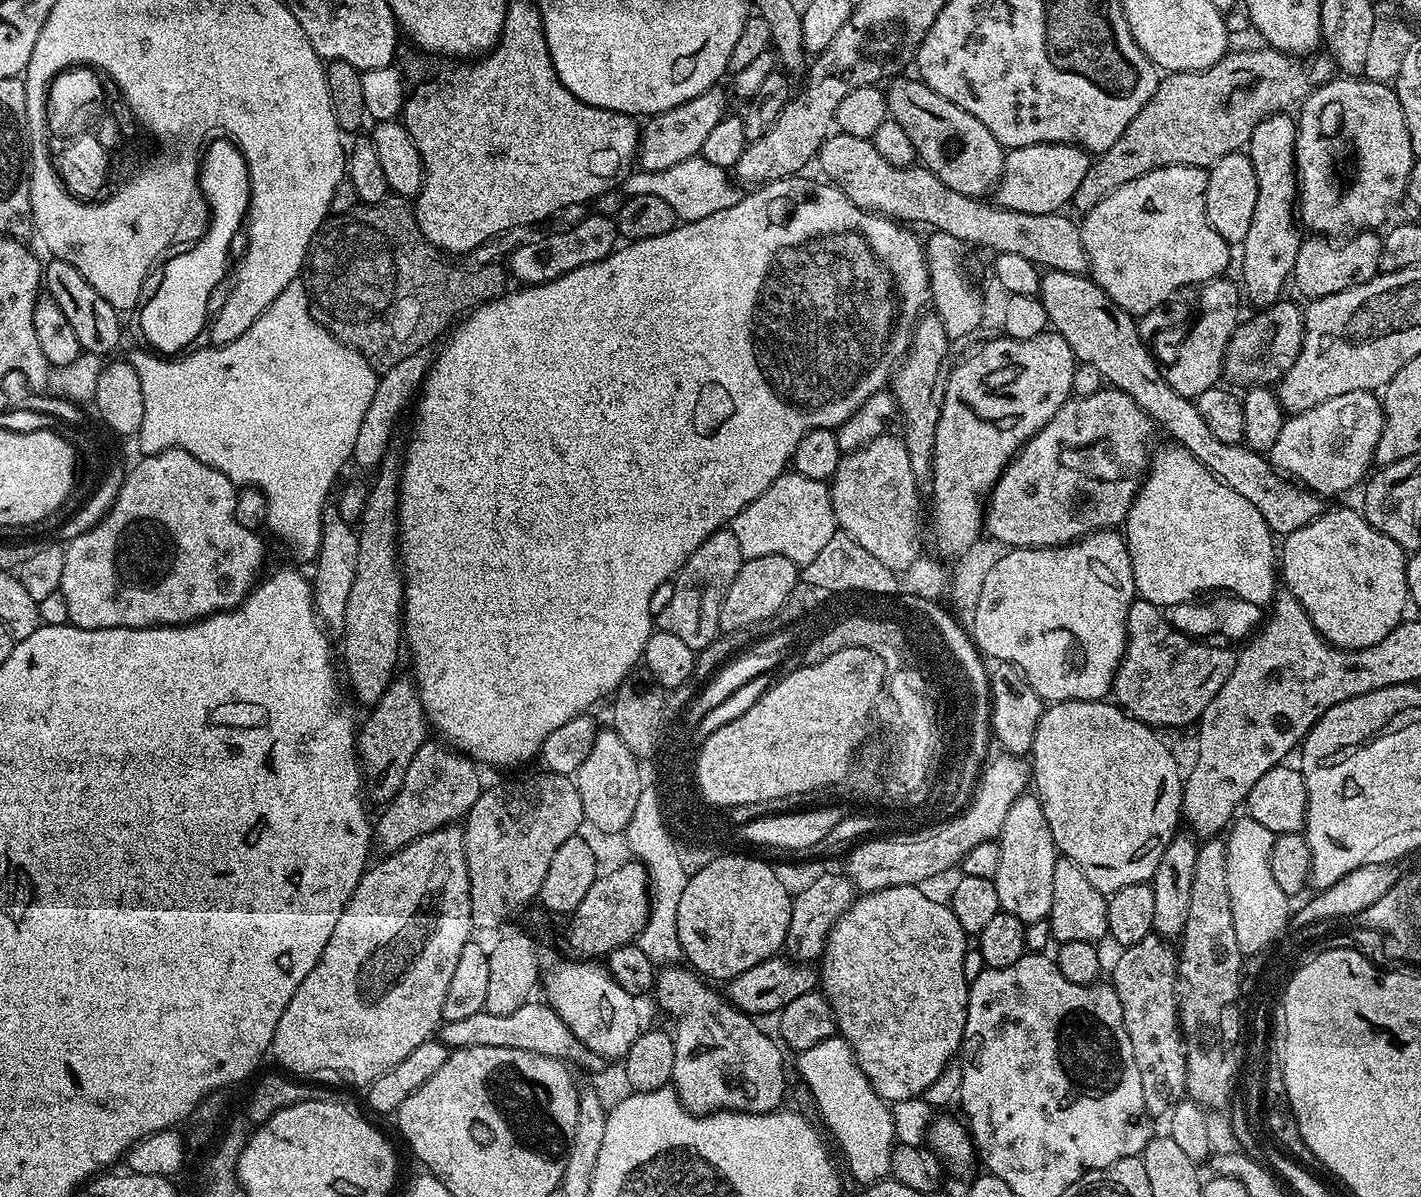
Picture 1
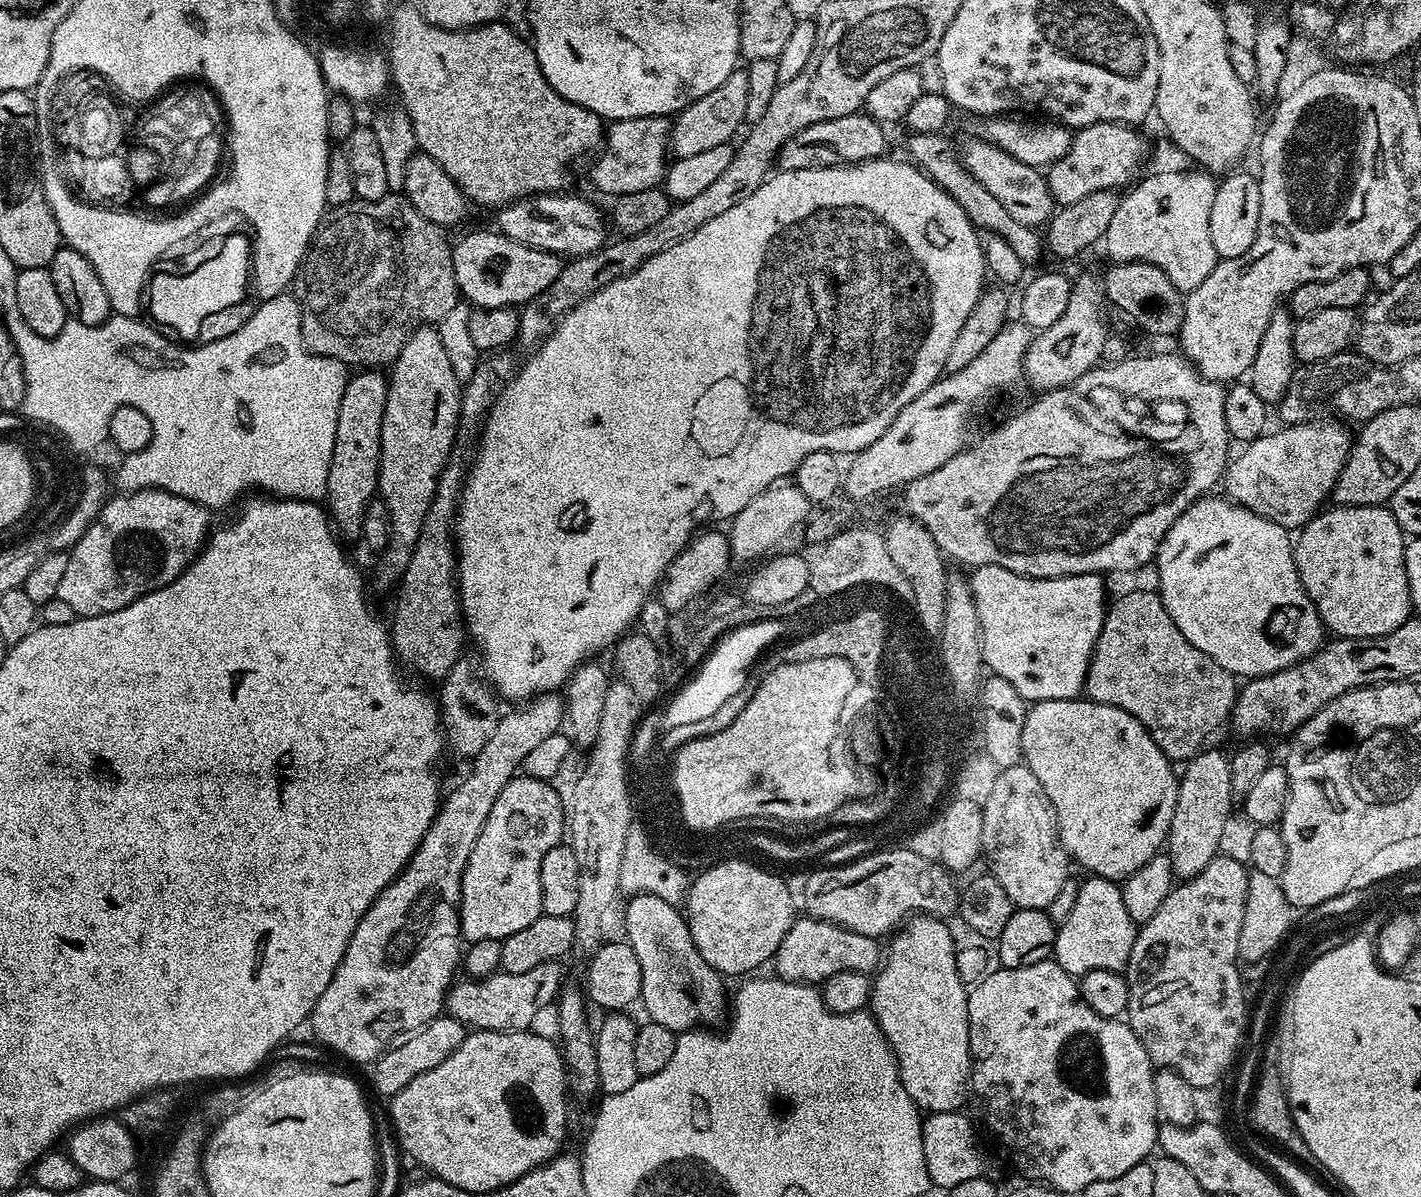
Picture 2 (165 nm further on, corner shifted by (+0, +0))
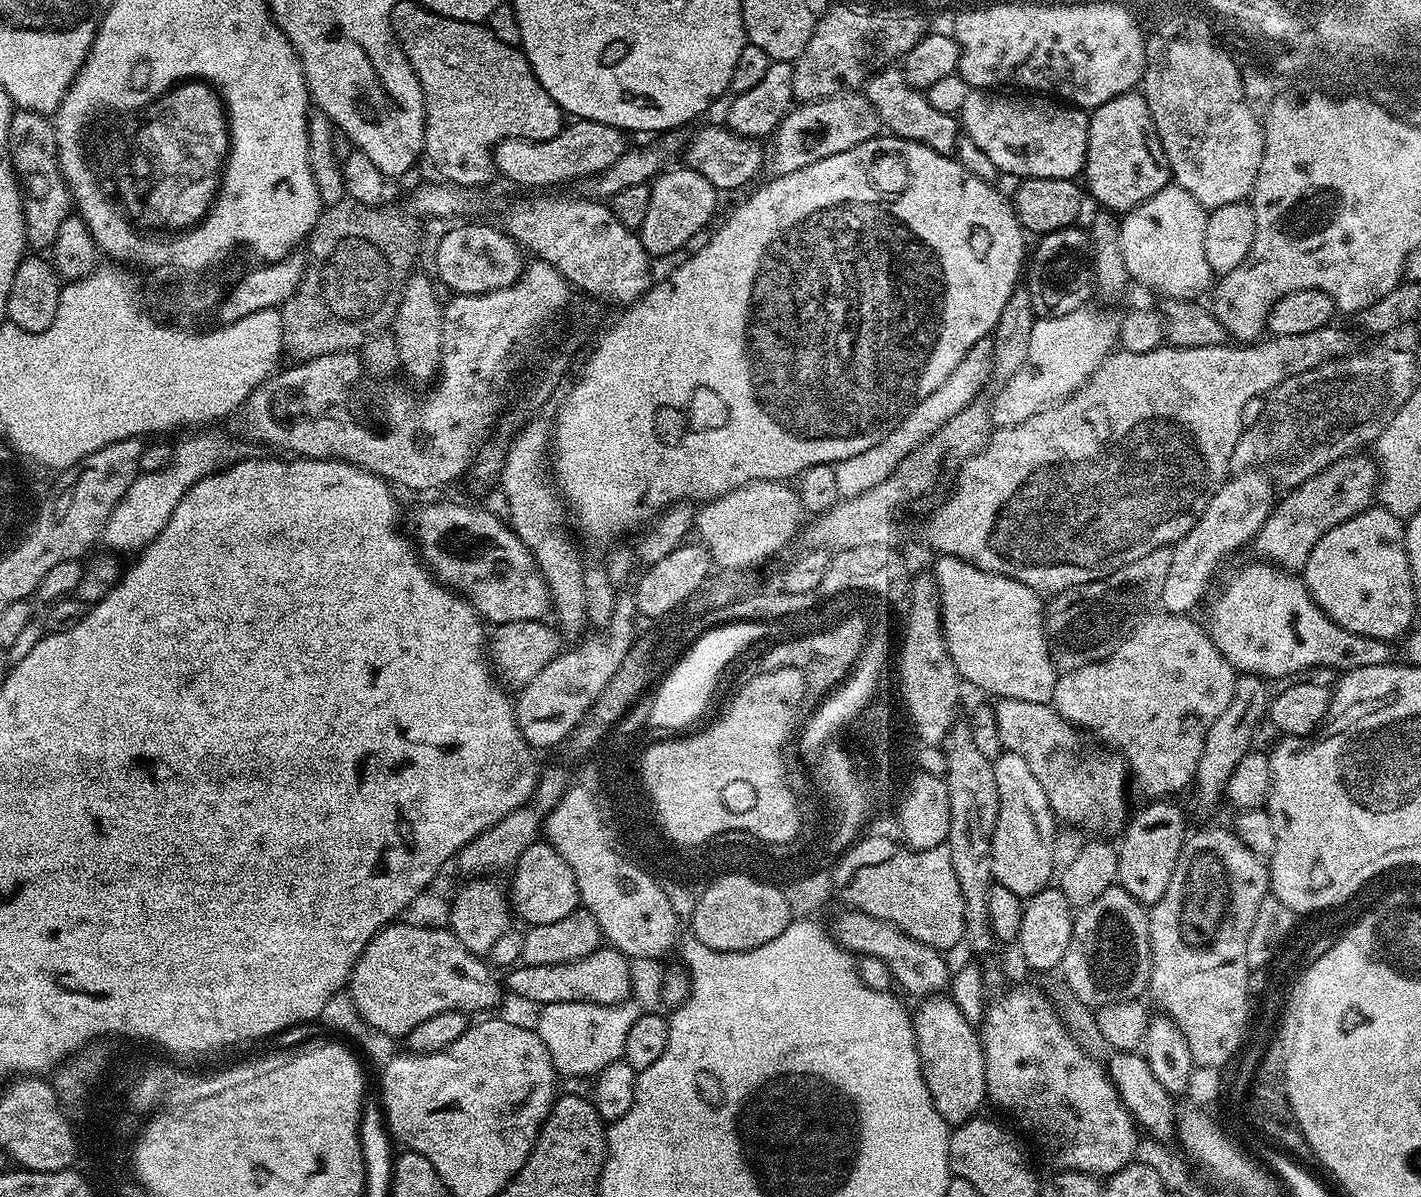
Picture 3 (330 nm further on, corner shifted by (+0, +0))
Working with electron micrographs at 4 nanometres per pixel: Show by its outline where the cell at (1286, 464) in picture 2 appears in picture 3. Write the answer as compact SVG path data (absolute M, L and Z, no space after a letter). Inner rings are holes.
M1240 470L1240 473L1229 475L1220 489L1210 498L1206 510L1194 522L1186 535L1176 541L1172 548L1170 570L1166 582L1162 582L1162 594L1159 607L1166 612L1188 614L1192 607L1205 597L1204 587L1216 568L1216 563L1223 556L1240 548L1255 537L1256 531L1266 522L1274 507L1272 500L1273 485L1267 476L1259 470Z

